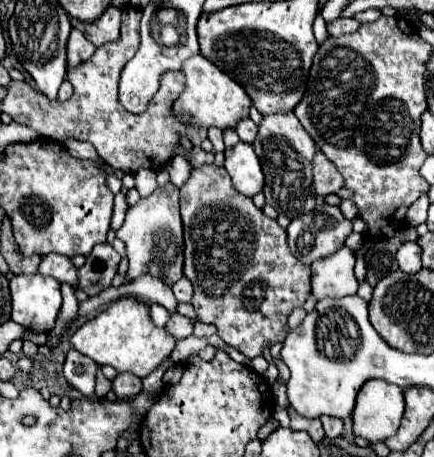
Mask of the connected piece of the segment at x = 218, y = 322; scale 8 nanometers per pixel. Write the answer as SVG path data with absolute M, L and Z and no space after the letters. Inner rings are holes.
M206 163L204 167L194 167L190 173L190 179L182 185L180 189L180 213L182 213L182 223L184 223L184 275L192 281L194 285L194 297L192 297L192 307L196 309L196 321L200 323L210 323L218 327L218 337L222 341L226 341L230 347L236 347L240 353L244 353L246 357L254 359L260 357L266 345L274 345L274 343L282 343L286 333L288 333L288 315L292 313L294 307L304 305L308 293L310 293L310 267L300 263L290 251L288 251L288 235L286 231L270 217L266 217L262 213L262 209L258 209L250 197L238 193L230 181L230 175L226 173L224 167L218 167L214 163Z

